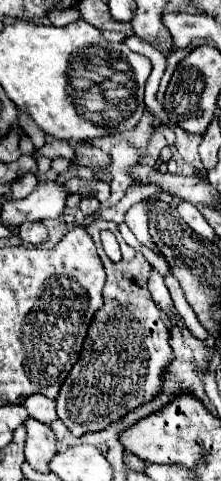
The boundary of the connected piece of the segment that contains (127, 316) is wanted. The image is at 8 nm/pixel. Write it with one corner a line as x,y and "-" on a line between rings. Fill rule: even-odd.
99,219
87,225
87,231
97,245
107,281
103,287
105,303
99,311
95,311
79,361
73,365
57,395
57,417
75,437
89,431
101,431
127,411
151,401
161,385
161,373
173,355
169,345
169,327
159,319
159,307
151,301
147,291
147,275
151,269
149,261
123,241
117,223
-
103,229
117,235
123,253
119,263
111,263
101,247
99,233

